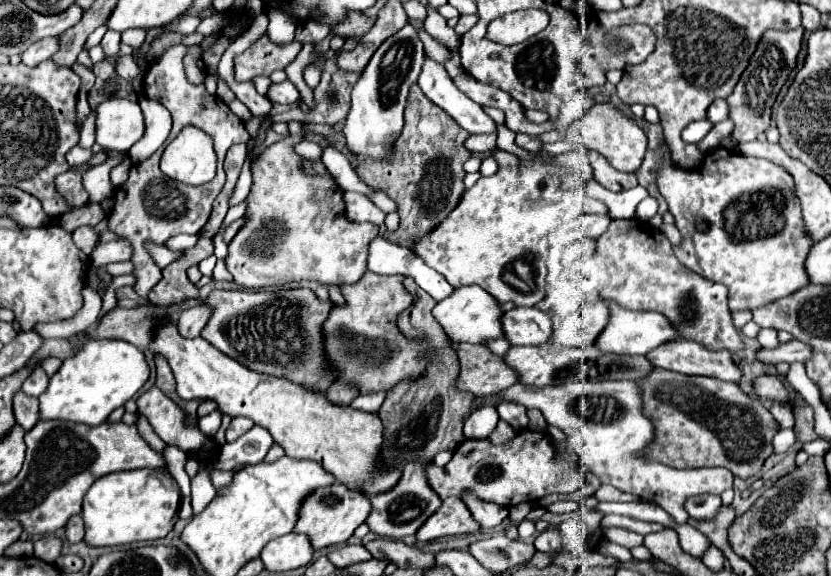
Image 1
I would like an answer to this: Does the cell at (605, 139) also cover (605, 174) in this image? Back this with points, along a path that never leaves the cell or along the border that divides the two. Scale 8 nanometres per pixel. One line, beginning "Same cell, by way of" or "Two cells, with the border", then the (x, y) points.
Two cells, with the border (585, 149), (592, 149), (598, 151), (617, 171), (635, 174)

